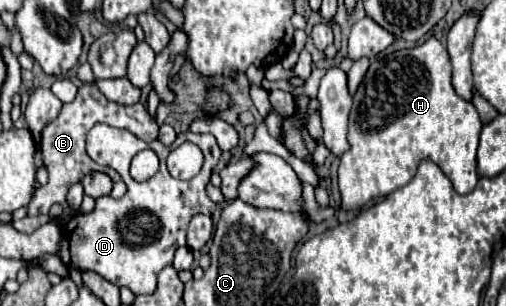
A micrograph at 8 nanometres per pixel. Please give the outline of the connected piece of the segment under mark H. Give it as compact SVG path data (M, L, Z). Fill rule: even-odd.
M430 37L426 43L414 49L402 49L376 59L358 91L354 93L354 103L350 111L348 143L350 151L340 157L338 167L338 187L342 193L342 207L358 209L376 197L384 197L394 189L406 185L422 159L434 161L442 173L452 181L456 193L470 193L478 183L476 169L476 149L482 131L482 119L476 107L462 99L452 87L452 65L446 47Z

